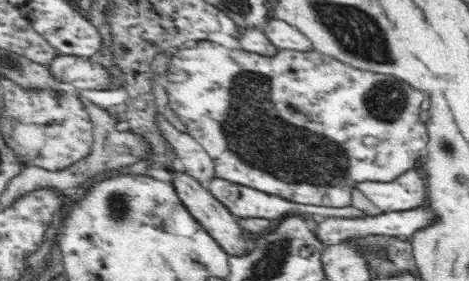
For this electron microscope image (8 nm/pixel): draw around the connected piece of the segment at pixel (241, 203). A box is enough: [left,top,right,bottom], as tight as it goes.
[205,178,364,220]

